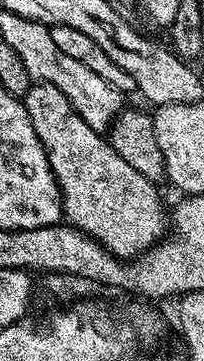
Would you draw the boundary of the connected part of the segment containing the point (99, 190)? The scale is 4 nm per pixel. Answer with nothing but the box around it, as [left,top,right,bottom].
[24,81,168,259]

